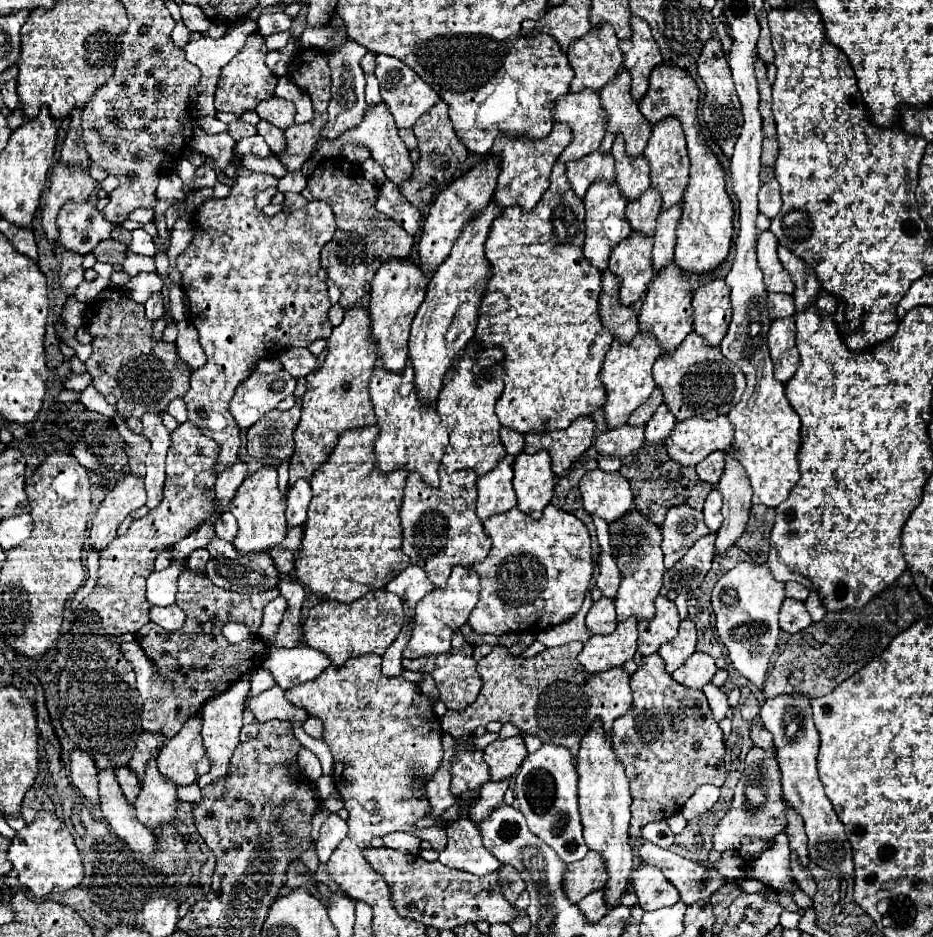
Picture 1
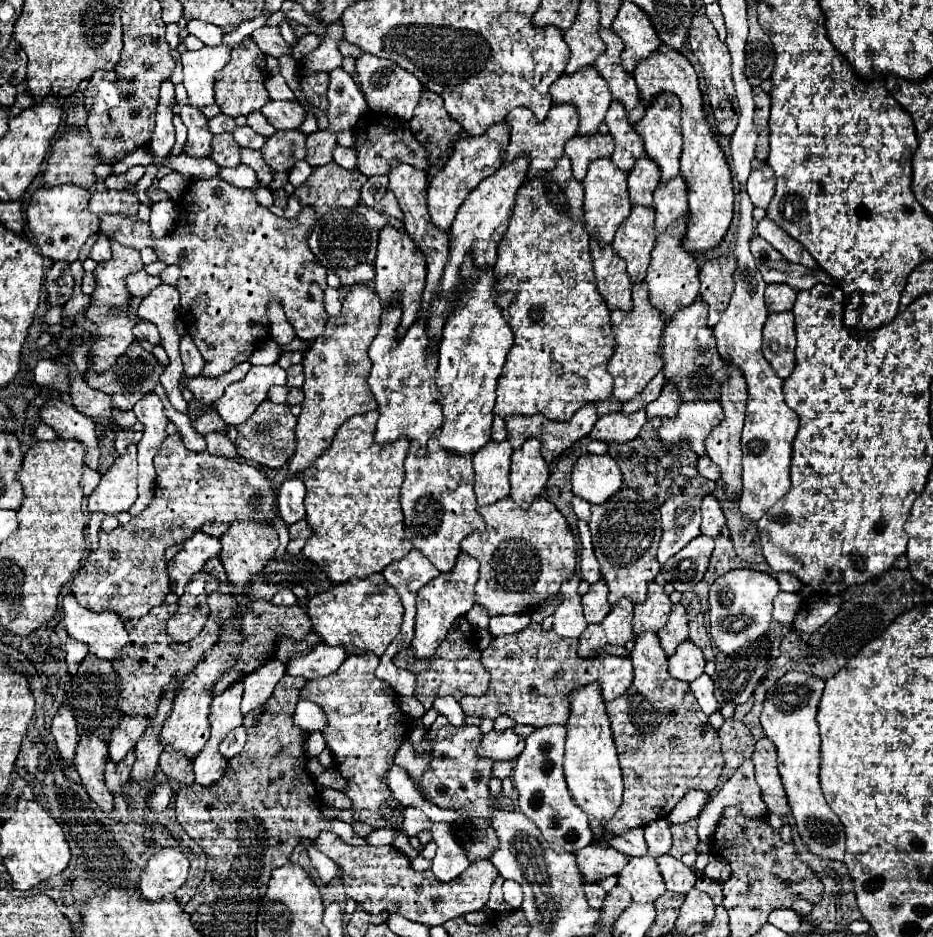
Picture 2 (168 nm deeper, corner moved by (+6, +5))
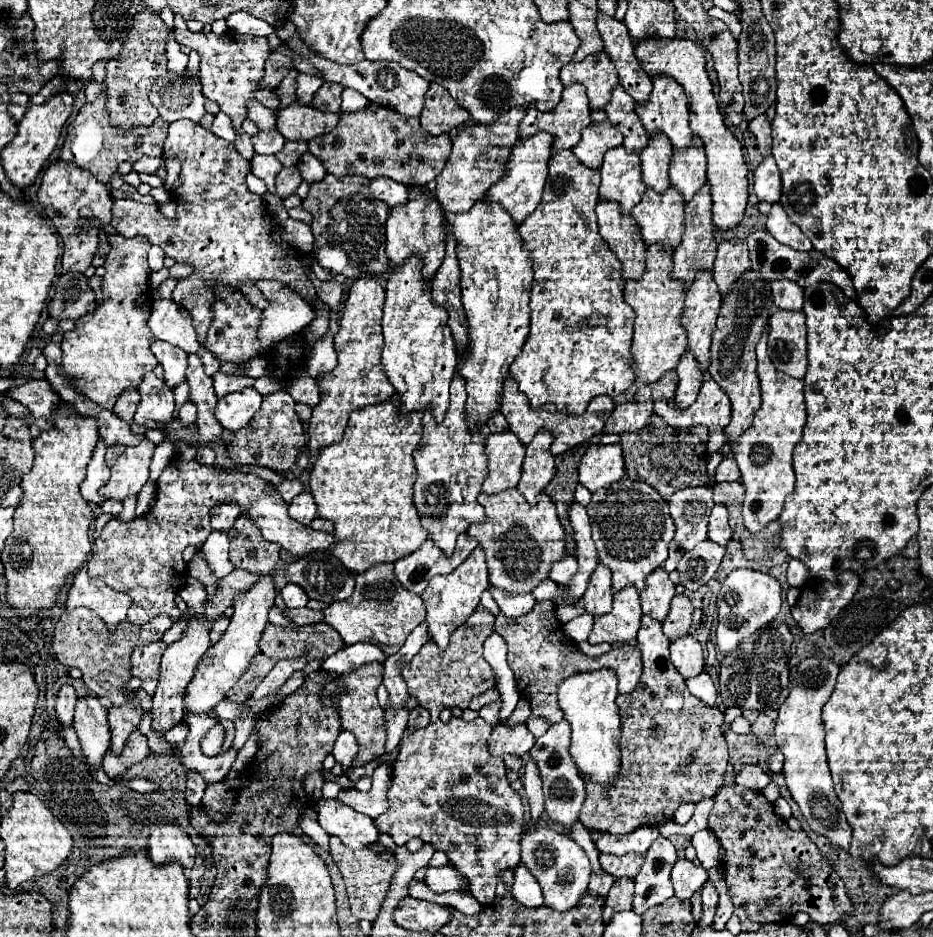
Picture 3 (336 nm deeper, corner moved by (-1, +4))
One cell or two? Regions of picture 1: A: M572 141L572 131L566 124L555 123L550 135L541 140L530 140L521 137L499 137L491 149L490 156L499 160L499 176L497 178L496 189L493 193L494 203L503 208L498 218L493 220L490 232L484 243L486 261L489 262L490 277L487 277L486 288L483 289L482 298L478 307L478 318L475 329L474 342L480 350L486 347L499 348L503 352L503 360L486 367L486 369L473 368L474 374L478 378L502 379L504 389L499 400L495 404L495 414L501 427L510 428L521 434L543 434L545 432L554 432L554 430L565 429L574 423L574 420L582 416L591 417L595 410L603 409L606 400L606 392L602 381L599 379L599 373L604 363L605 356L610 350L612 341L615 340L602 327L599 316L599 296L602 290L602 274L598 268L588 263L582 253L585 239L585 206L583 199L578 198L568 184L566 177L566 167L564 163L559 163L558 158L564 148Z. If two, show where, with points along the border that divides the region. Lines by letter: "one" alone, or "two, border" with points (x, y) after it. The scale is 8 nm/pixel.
A: two, border (557, 160), (551, 167), (546, 190), (534, 207), (529, 210), (518, 205), (503, 208)

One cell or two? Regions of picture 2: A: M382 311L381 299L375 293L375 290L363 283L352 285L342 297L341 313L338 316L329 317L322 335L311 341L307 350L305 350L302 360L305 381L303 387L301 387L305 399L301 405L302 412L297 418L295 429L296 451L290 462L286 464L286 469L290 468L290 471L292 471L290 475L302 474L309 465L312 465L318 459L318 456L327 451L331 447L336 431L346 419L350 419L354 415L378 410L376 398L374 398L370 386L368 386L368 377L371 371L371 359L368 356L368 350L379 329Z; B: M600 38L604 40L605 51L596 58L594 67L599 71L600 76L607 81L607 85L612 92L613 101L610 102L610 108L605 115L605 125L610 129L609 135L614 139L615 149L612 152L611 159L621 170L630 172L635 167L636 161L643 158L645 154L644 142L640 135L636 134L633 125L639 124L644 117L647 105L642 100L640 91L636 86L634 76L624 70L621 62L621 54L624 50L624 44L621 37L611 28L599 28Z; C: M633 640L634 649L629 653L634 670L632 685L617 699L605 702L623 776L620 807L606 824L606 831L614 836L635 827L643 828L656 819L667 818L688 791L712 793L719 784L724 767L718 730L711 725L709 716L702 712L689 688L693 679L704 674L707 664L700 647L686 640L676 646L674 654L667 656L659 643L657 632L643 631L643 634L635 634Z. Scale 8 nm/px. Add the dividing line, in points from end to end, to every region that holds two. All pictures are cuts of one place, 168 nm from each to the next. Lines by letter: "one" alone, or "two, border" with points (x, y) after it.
A: one
B: two, border (613, 99), (616, 98), (623, 104), (627, 118), (632, 126)
C: two, border (668, 656), (667, 670), (675, 678), (683, 680), (688, 684)

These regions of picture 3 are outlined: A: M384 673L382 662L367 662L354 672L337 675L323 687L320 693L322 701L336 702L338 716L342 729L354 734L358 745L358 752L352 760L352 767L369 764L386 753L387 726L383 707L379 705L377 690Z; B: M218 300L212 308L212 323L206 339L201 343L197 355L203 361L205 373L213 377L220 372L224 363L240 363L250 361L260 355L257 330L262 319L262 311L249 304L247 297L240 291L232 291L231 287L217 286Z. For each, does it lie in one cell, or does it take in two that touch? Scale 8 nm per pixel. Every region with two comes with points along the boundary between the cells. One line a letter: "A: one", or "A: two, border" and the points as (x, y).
A: one
B: two, border (201, 345), (219, 355), (225, 361)

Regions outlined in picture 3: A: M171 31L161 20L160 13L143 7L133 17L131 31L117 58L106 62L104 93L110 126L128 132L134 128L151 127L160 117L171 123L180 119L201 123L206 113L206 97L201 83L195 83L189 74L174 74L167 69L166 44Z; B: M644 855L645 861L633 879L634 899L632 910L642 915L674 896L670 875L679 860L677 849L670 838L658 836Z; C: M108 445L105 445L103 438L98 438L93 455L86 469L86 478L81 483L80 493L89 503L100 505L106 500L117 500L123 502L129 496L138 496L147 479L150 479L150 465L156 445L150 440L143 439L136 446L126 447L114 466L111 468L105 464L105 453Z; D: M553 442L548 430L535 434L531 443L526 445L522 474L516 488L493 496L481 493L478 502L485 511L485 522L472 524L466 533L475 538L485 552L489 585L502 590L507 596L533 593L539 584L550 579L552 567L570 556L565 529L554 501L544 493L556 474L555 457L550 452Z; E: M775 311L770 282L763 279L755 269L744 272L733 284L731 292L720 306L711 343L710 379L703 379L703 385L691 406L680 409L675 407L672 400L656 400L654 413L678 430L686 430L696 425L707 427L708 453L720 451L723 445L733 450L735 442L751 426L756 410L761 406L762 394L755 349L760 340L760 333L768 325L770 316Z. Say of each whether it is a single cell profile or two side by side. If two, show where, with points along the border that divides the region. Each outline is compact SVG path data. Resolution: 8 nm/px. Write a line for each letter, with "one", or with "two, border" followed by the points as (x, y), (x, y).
A: two, border (168, 71), (165, 71), (154, 82), (149, 92), (149, 100), (159, 116)
B: one
C: two, border (110, 468), (107, 481), (97, 491), (104, 498)
D: two, border (516, 488), (530, 504), (533, 504), (535, 498), (540, 493), (543, 493)
E: two, border (710, 379), (728, 397), (731, 406), (729, 421), (722, 430), (726, 444)

